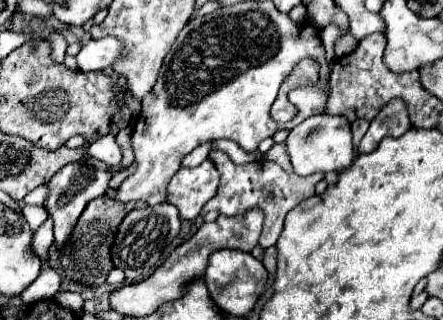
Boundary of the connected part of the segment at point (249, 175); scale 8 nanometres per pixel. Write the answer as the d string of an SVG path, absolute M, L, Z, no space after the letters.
M211 150L209 152L209 160L213 160L215 168L219 170L221 174L221 184L217 188L217 194L215 198L211 198L201 214L207 214L211 210L217 210L225 216L235 216L235 214L243 214L243 210L251 210L251 208L261 208L263 214L265 214L265 224L263 224L263 236L259 240L259 246L263 248L269 248L269 246L275 246L281 230L283 230L283 220L285 220L285 214L295 208L297 204L301 204L303 200L311 198L315 194L315 184L319 180L323 180L323 174L311 174L307 178L299 178L297 174L293 172L285 172L279 164L275 162L267 162L267 160L261 160L261 162L251 162L251 164L233 164L229 160L229 156L221 150Z

